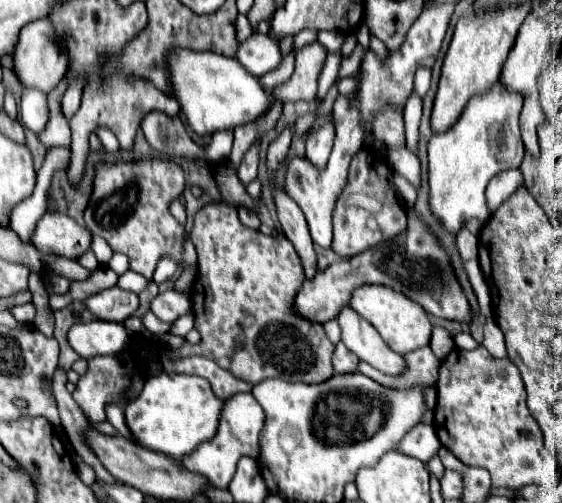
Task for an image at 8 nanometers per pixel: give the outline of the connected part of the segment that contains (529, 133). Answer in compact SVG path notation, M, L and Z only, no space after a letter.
M526 97L524 107L520 111L520 131L522 131L522 141L526 149L532 153L532 157L540 157L540 147L538 147L538 137L536 137L536 127L544 121L544 113L540 109L538 99Z

